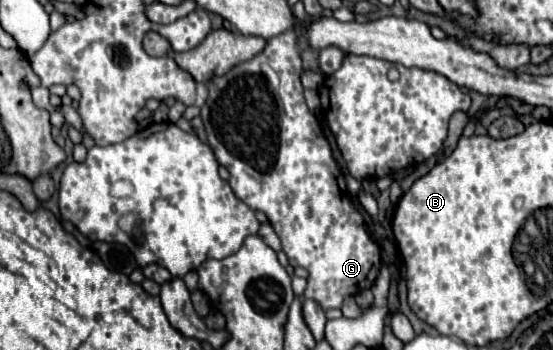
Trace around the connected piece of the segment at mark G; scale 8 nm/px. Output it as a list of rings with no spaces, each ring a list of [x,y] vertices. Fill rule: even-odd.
[[[289,31],[289,33],[281,33],[273,39],[267,41],[265,49],[261,53],[257,53],[253,59],[241,63],[241,65],[235,65],[227,75],[223,75],[221,79],[219,77],[213,77],[213,81],[207,83],[207,89],[209,89],[209,97],[207,97],[207,103],[201,107],[201,119],[203,119],[203,125],[205,125],[205,131],[207,131],[207,137],[209,137],[209,143],[213,147],[213,153],[217,157],[217,161],[221,165],[225,165],[229,169],[229,185],[233,189],[233,193],[243,201],[247,203],[253,211],[263,211],[271,223],[271,227],[275,229],[275,233],[279,235],[281,239],[281,245],[283,245],[283,251],[285,255],[289,257],[289,265],[291,267],[305,267],[309,271],[309,279],[307,279],[307,289],[303,293],[305,299],[313,299],[317,301],[323,309],[331,309],[331,307],[341,307],[343,299],[349,297],[349,295],[357,295],[359,291],[363,289],[369,289],[377,275],[379,275],[379,269],[381,269],[381,249],[379,245],[371,239],[367,227],[365,227],[365,219],[363,215],[357,211],[357,207],[351,203],[347,191],[345,191],[345,181],[343,181],[343,175],[341,171],[337,169],[337,163],[333,159],[333,153],[331,153],[331,147],[327,143],[327,139],[323,137],[321,133],[321,127],[315,119],[315,115],[307,109],[305,105],[305,99],[303,99],[303,85],[299,81],[299,75],[301,75],[301,59],[299,59],[299,45],[297,45],[297,31]],[[267,67],[271,67],[275,71],[275,77],[279,81],[279,85],[271,85],[271,79],[267,79]]]

